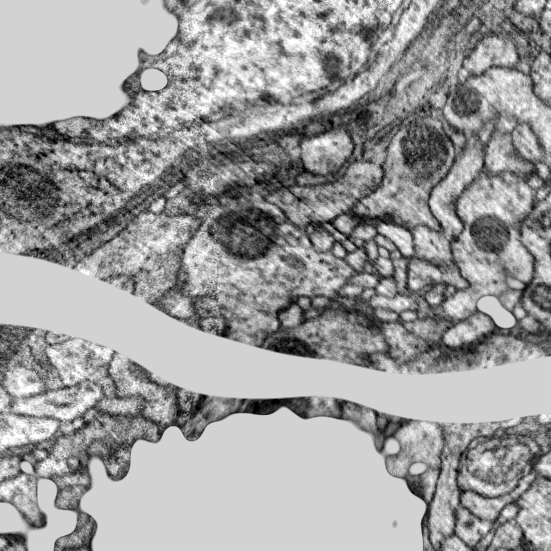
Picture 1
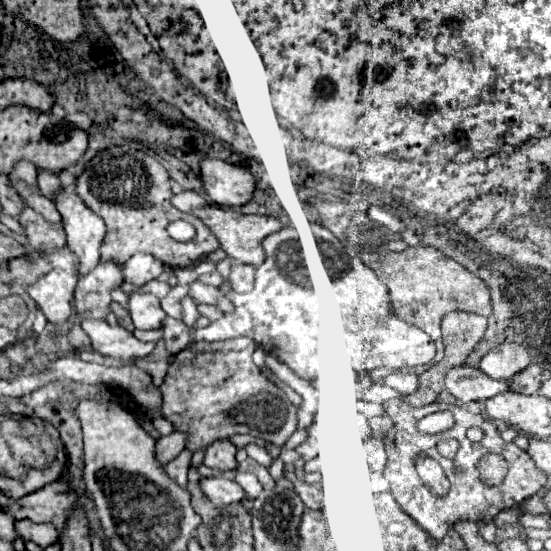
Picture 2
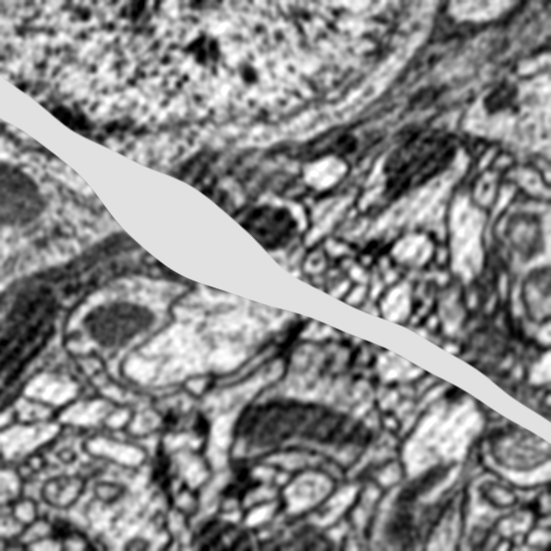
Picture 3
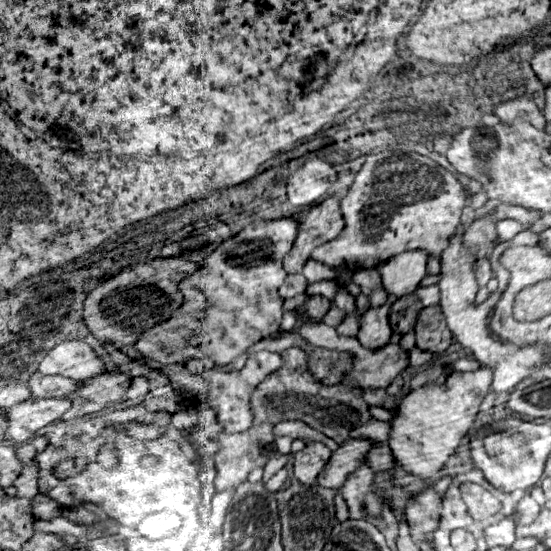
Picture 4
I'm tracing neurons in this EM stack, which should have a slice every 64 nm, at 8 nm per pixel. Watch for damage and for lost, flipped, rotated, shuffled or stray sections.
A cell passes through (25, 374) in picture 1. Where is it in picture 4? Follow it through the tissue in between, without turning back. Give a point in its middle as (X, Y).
(73, 359)

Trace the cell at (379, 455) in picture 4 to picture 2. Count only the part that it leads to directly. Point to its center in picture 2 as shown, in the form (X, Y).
(166, 448)

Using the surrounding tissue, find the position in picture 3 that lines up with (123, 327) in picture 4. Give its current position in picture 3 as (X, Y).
(114, 349)

